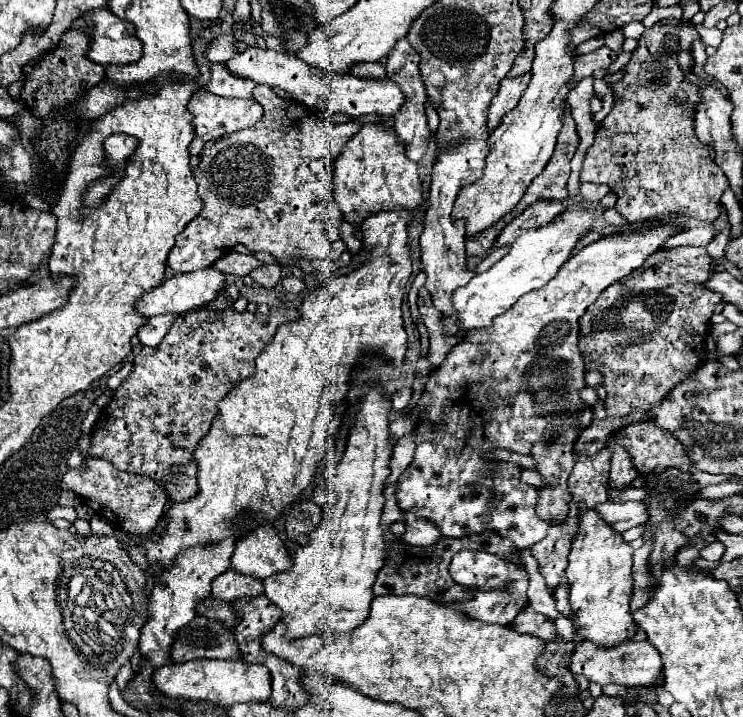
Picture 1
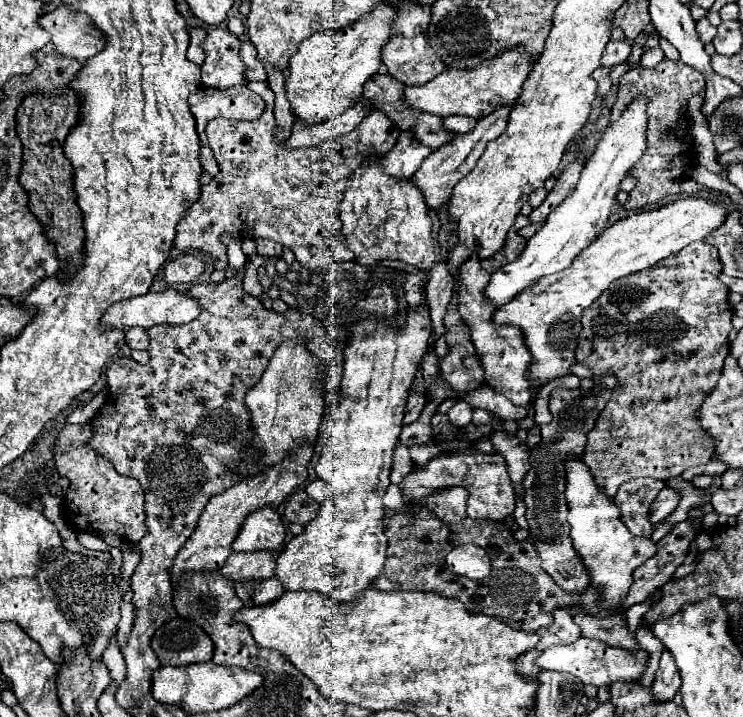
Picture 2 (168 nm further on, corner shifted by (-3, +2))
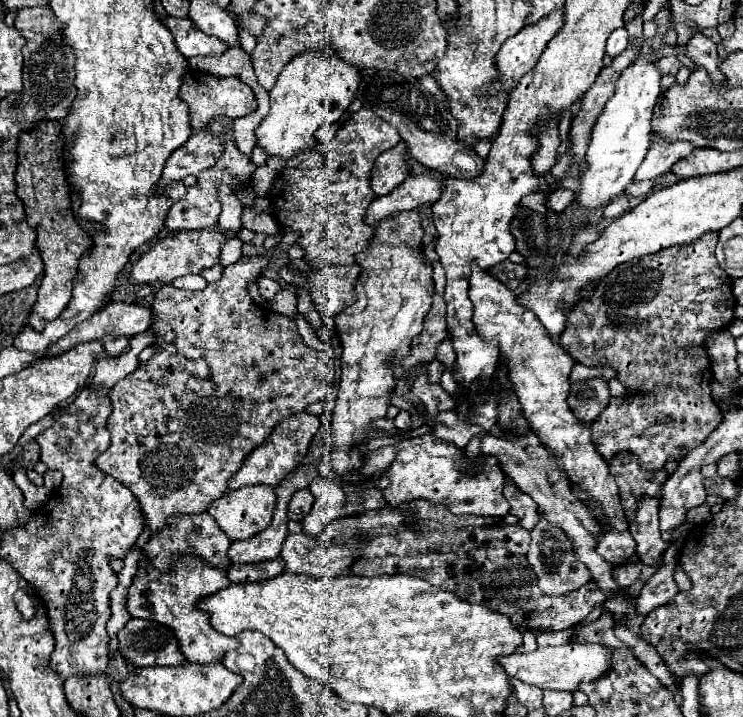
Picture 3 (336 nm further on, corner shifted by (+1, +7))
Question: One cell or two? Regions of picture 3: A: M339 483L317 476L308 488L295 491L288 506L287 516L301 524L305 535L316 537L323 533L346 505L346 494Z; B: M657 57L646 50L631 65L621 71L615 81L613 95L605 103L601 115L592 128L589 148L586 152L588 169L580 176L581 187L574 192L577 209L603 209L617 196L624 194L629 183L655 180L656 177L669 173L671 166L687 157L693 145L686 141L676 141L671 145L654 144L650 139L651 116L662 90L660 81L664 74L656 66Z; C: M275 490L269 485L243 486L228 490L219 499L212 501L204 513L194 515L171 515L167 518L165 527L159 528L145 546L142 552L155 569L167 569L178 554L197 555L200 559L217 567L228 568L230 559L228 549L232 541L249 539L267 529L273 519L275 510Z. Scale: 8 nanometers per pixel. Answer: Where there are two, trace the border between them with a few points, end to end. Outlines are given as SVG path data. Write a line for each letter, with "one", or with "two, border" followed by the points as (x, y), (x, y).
A: two, border (308, 488), (313, 501), (308, 513), (300, 523)
B: two, border (653, 143), (636, 169), (633, 176), (634, 181)
C: two, border (207, 510), (218, 526), (231, 541)

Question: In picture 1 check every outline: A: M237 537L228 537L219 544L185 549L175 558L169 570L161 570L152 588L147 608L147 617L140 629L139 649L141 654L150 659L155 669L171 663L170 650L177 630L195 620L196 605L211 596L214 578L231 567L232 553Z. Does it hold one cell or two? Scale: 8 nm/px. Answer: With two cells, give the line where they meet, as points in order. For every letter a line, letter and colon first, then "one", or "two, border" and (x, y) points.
A: one

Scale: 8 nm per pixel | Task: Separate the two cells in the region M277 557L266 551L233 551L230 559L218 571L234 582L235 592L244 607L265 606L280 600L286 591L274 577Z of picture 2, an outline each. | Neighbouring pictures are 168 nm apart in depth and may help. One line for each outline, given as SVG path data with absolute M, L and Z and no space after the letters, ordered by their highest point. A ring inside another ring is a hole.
M235 551L226 560L225 565L218 569L222 576L232 580L234 583L267 580L274 577L278 555L261 552Z
M276 577L267 580L234 583L238 598L244 607L265 606L275 600L280 600L286 590Z

